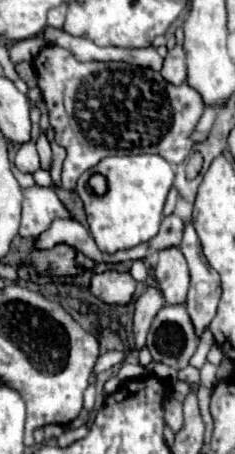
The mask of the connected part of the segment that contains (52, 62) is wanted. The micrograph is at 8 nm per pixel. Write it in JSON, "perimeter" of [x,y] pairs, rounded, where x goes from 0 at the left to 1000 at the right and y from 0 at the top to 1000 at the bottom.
{"perimeter":[[[191,101],[140,128],[140,150],[157,159],[166,194],[191,181],[200,185],[268,185],[277,229],[191,229],[191,233],[217,247],[217,278],[234,286],[234,308],[243,308],[243,286],[285,295],[285,300],[251,300],[251,313],[243,313],[285,335],[285,344],[268,352],[268,383],[260,383],[260,410],[277,419],[311,419],[328,405],[328,392],[455,344],[677,339],[711,357],[770,361],[796,348],[796,339],[813,335],[813,322],[821,322],[813,295],[872,242],[872,229],[864,229],[847,203],[821,198],[804,185],[779,181],[770,189],[736,189],[736,185],[702,181],[677,159],[634,154],[634,150],[557,145],[540,137],[353,141],[294,110],[251,106],[251,101]]]}

